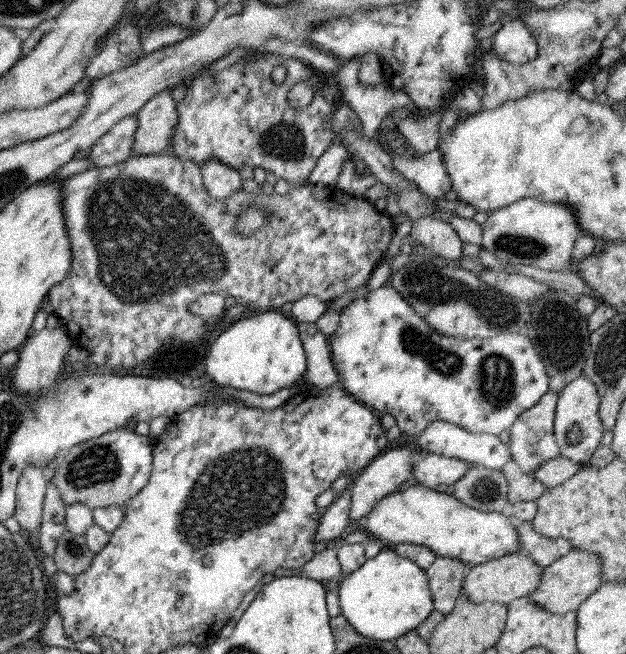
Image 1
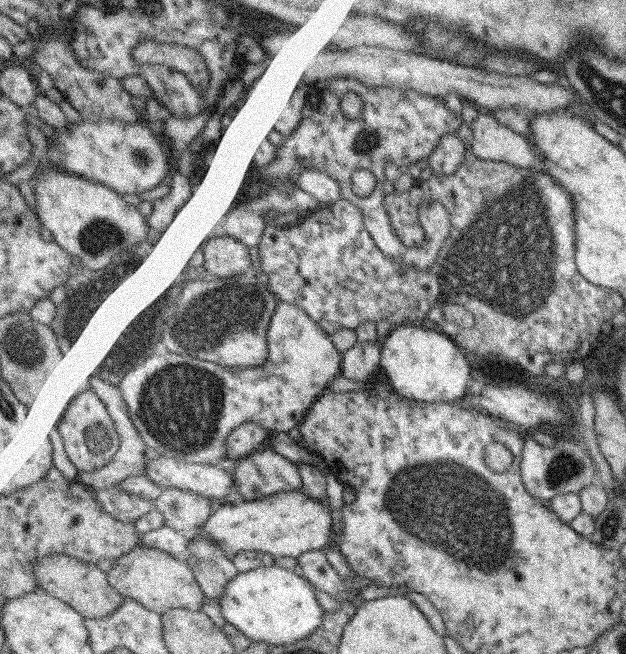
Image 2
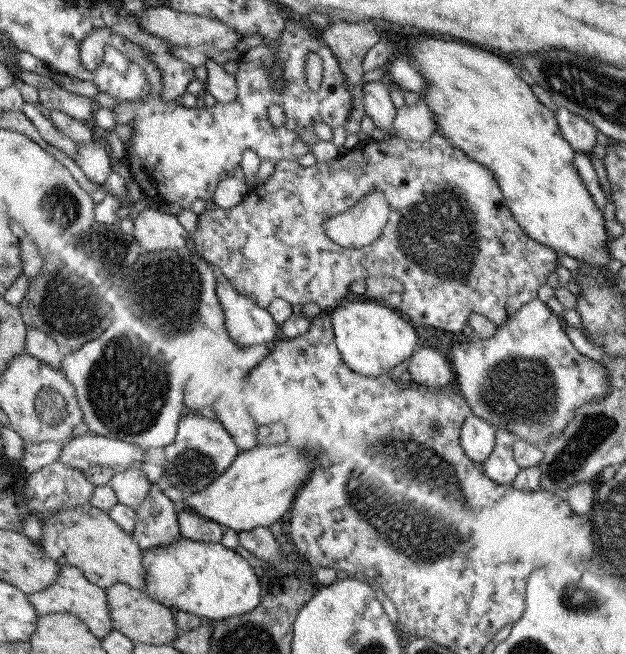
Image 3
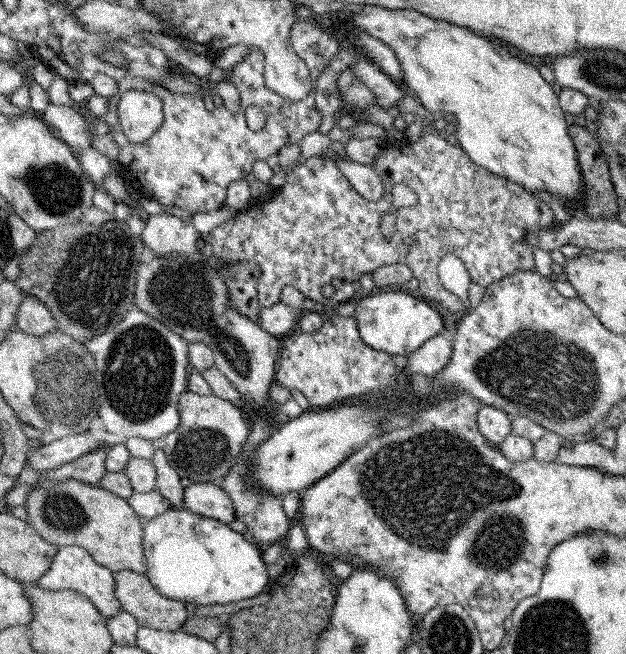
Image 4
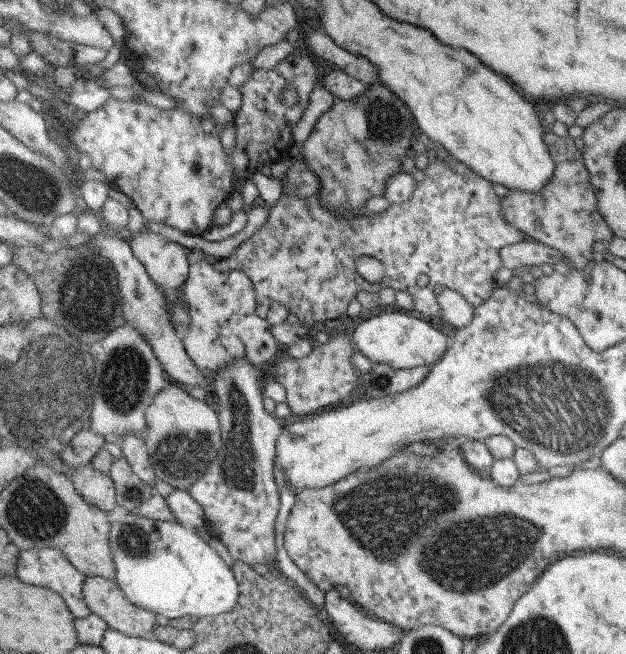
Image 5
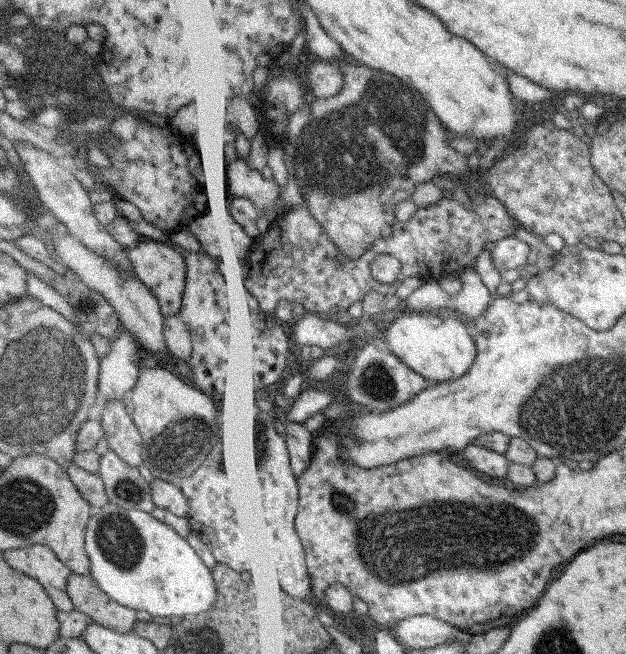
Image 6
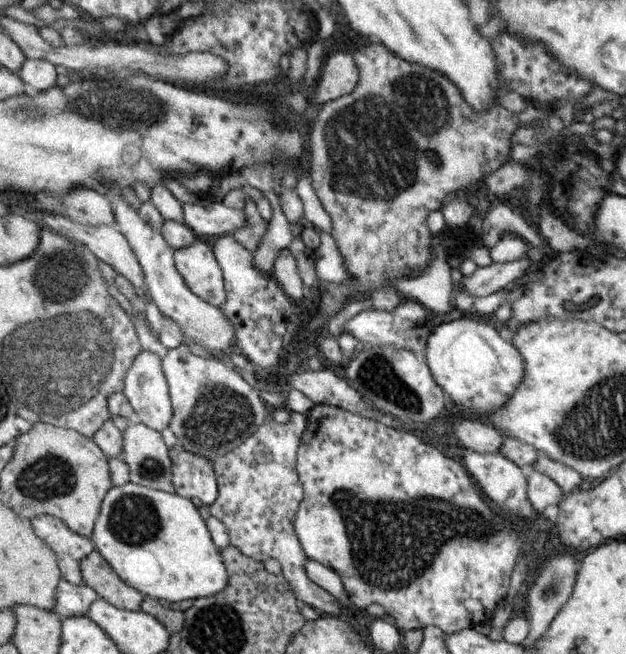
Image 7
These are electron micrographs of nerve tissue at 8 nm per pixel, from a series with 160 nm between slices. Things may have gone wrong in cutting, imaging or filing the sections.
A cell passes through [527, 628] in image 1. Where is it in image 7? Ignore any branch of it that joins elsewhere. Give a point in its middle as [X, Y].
[73, 550]

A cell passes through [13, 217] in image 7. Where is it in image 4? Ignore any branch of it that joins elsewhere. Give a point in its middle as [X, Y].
[34, 317]

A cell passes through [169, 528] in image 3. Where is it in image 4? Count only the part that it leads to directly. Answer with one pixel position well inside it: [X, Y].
[170, 484]

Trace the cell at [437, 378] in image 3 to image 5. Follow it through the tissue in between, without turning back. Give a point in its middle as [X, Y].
[383, 381]

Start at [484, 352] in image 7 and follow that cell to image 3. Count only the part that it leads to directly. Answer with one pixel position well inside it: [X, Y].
[372, 338]

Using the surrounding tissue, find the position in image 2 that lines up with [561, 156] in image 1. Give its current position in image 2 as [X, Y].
[70, 156]

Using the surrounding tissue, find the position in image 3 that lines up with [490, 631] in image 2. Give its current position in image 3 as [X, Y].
[440, 604]

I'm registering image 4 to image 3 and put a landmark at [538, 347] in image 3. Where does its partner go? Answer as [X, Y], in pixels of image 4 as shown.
[554, 326]

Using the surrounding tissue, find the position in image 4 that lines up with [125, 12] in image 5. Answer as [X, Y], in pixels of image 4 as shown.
[125, 3]

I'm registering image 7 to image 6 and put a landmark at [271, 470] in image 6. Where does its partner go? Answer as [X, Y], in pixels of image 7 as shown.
[279, 463]

